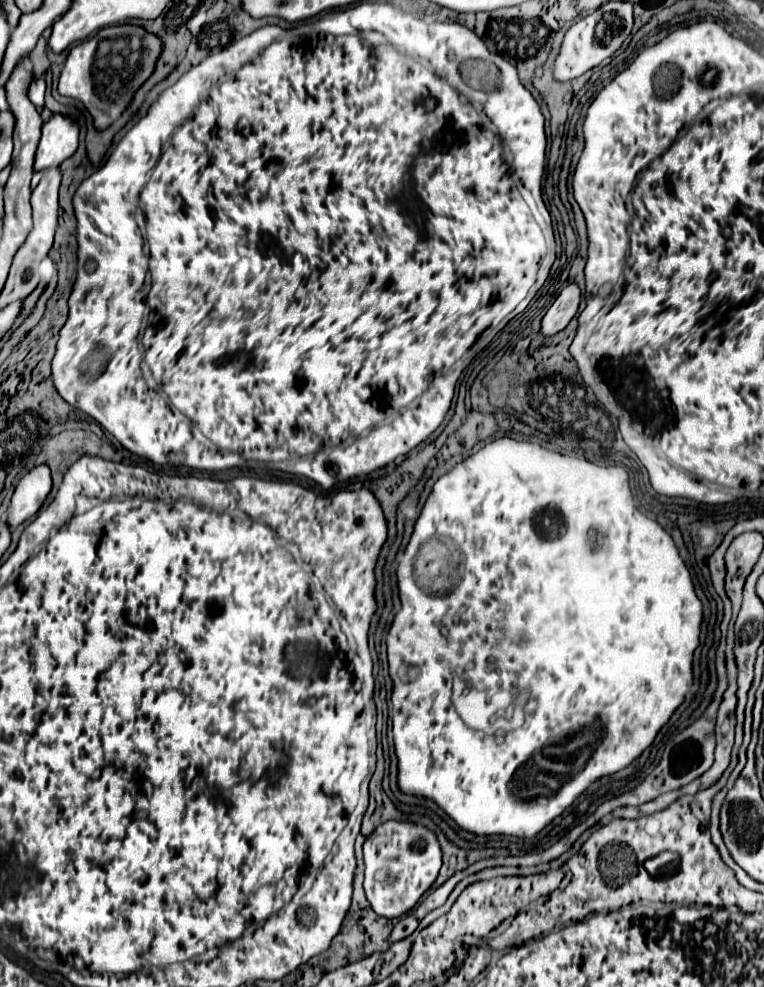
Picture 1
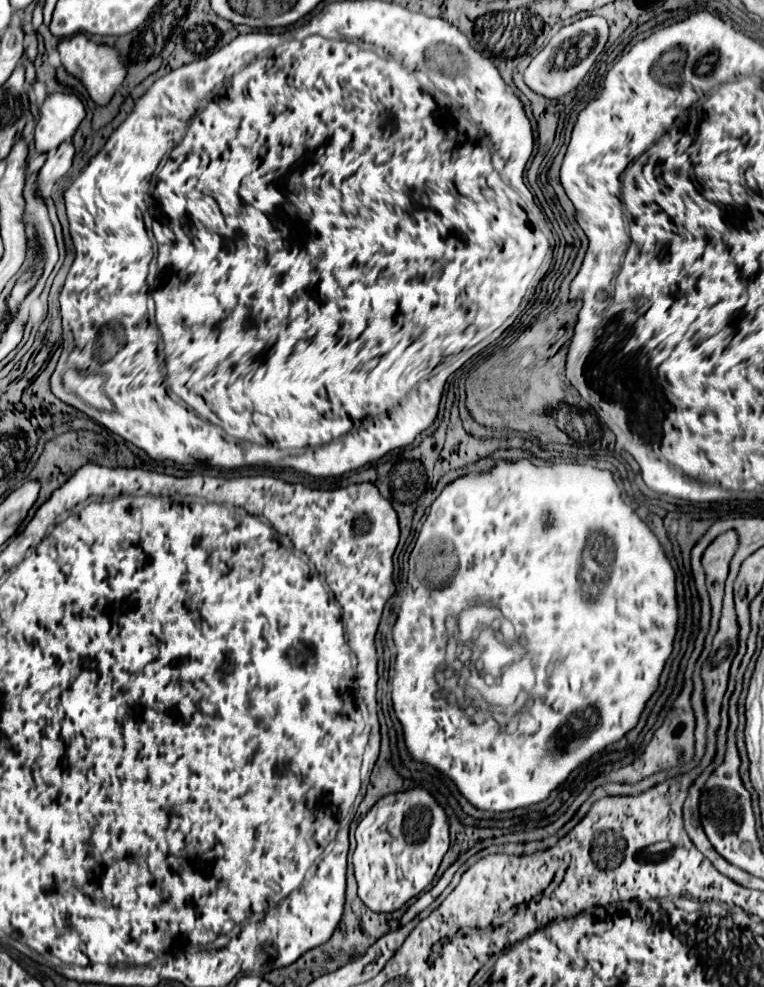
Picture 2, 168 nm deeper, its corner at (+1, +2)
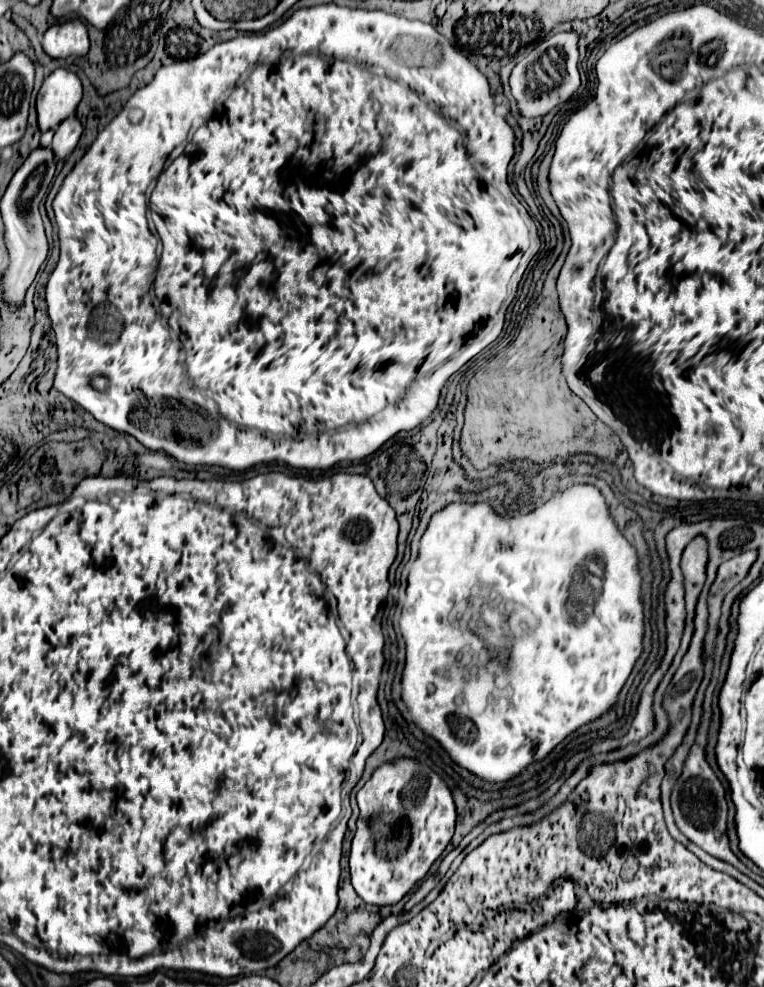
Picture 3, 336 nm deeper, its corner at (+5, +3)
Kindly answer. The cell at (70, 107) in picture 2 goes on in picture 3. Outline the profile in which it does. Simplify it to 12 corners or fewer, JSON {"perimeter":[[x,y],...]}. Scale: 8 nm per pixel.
{"perimeter":[[58,68],[36,96],[40,132],[76,112],[82,84]]}

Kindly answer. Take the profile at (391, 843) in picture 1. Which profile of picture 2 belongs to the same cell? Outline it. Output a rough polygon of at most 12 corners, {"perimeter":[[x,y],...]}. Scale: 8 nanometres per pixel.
{"perimeter":[[424,787],[380,797],[356,829],[358,897],[392,913],[450,847]]}

